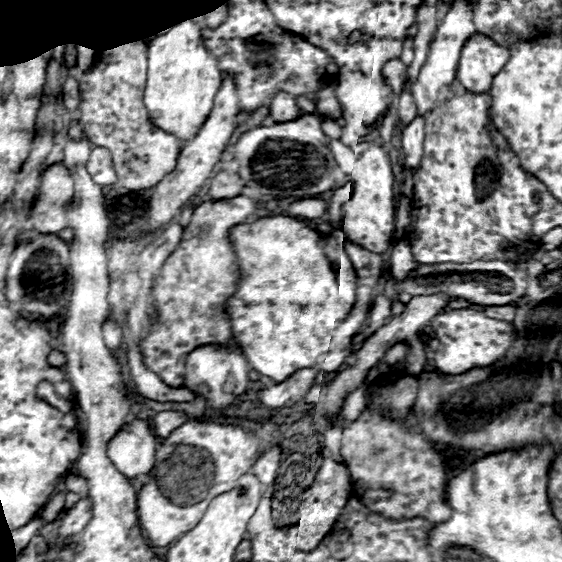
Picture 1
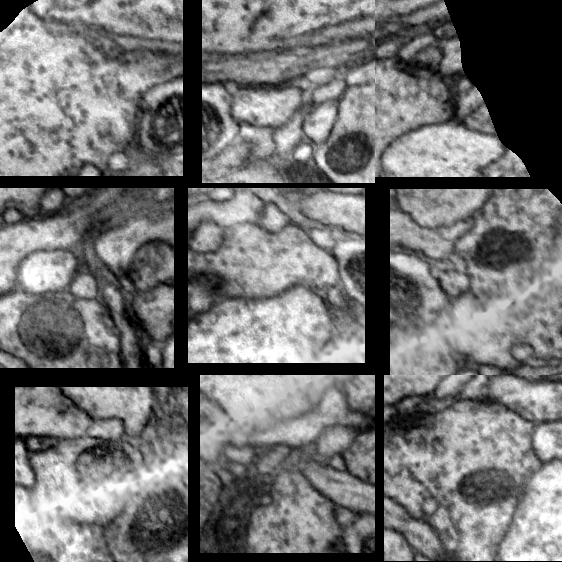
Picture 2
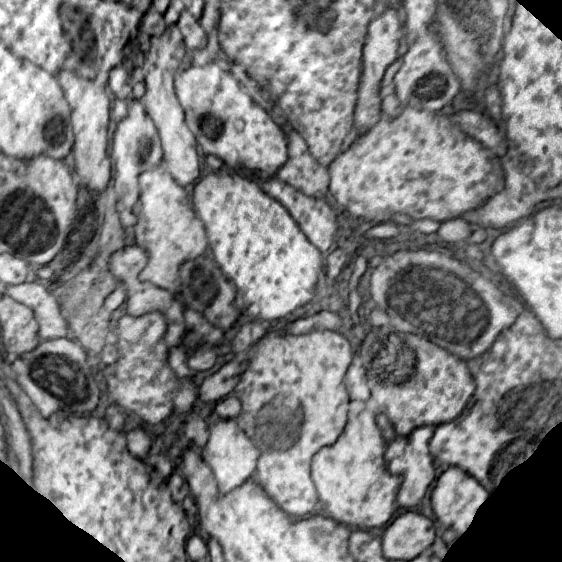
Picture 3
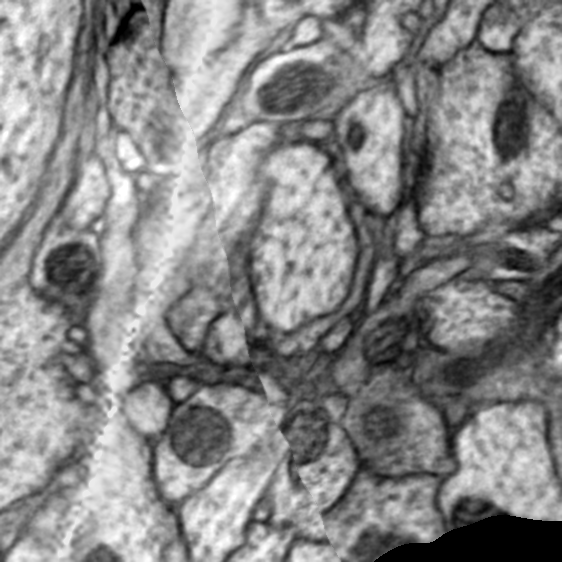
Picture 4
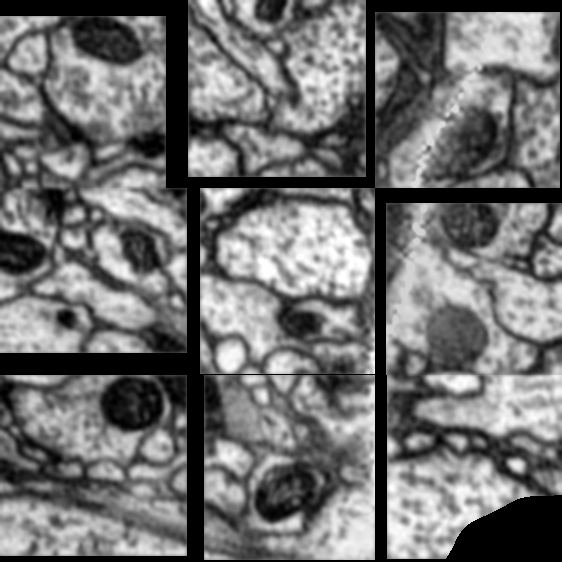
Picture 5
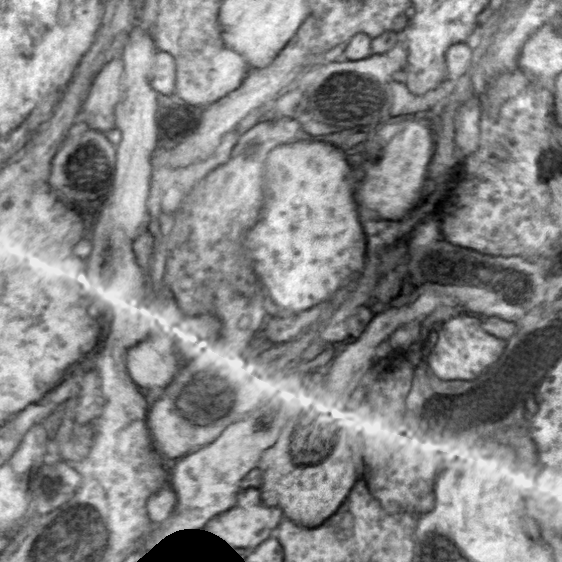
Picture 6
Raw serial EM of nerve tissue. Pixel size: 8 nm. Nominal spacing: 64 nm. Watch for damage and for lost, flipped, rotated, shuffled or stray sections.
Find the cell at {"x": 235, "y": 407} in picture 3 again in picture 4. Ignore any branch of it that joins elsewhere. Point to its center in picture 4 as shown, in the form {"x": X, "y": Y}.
{"x": 180, "y": 389}

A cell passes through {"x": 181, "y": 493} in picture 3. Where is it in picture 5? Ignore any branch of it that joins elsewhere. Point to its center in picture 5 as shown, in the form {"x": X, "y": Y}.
{"x": 457, "y": 440}

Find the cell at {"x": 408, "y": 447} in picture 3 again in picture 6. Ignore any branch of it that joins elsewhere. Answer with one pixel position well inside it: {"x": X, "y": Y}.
{"x": 249, "y": 522}

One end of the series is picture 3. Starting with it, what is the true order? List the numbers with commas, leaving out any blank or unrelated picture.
3, 5, 2, 4, 1, 6

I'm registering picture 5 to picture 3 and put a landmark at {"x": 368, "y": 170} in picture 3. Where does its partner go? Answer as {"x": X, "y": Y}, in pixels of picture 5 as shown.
{"x": 302, "y": 89}

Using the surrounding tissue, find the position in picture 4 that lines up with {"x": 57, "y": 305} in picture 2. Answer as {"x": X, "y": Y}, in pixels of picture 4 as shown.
{"x": 183, "y": 421}

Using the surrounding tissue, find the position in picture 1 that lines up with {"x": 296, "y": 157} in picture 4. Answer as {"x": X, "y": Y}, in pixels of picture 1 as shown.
{"x": 283, "y": 232}

